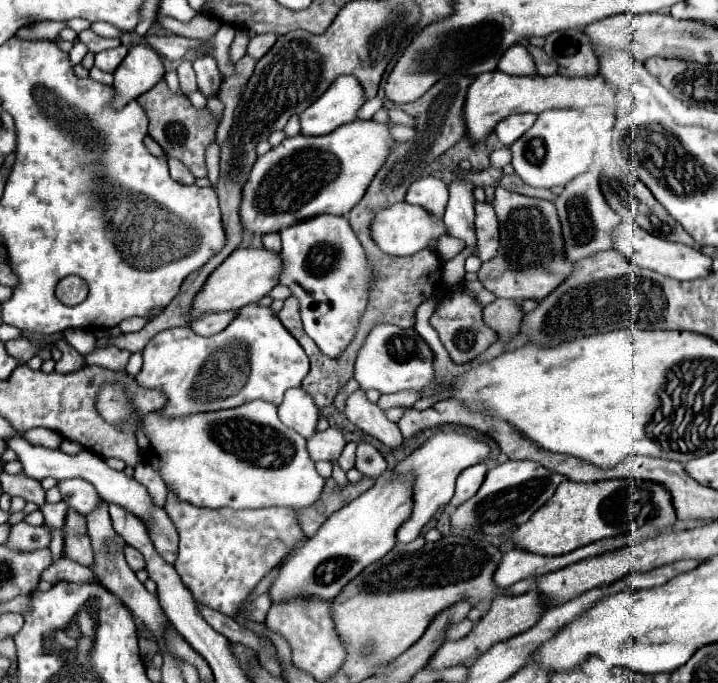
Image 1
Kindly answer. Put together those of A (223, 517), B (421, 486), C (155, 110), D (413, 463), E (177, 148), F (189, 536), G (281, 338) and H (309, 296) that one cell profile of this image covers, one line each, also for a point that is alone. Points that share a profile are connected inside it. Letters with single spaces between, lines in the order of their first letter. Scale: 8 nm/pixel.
A F
B D
C E
G
H

